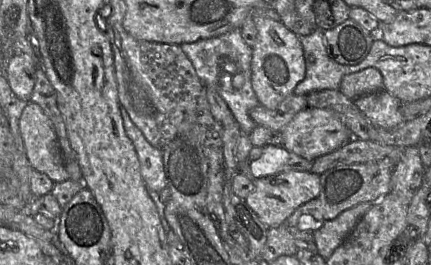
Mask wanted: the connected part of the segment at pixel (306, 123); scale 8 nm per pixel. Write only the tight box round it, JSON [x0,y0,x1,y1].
[280,108,353,161]

